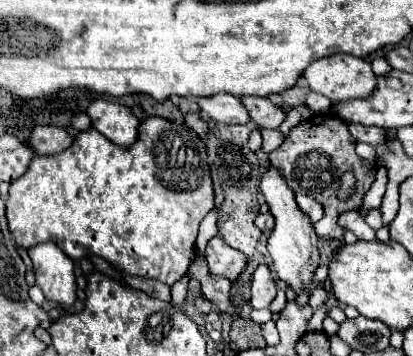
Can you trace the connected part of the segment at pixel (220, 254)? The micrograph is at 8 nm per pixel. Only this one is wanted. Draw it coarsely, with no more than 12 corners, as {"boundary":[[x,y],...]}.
{"boundary":[[219,235],[205,257],[213,275],[237,281],[247,259]]}

